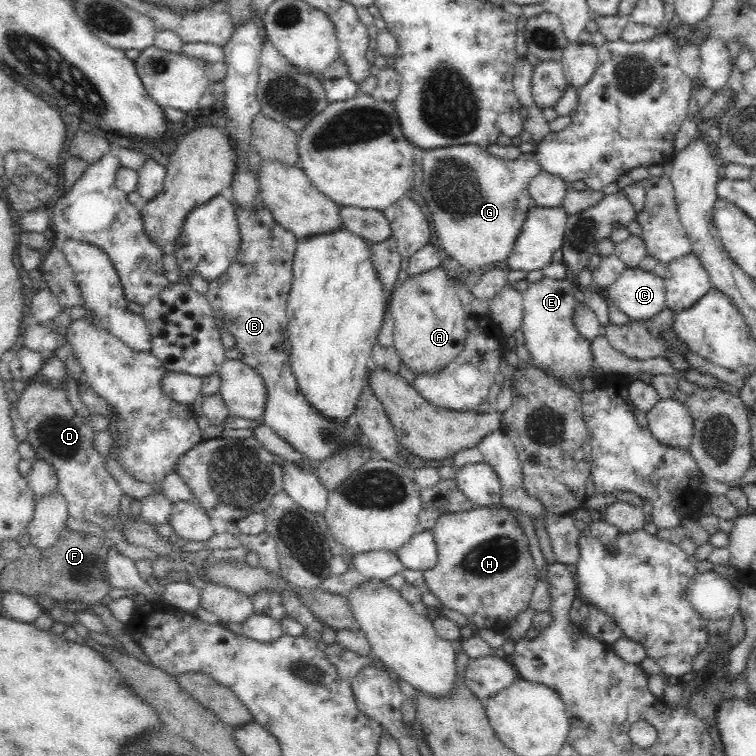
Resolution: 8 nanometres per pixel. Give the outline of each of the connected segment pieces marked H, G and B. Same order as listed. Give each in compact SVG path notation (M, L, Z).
M498 504L447 512L441 514L431 531L438 547L438 562L430 570L424 570L422 576L424 584L427 584L439 604L464 614L475 629L494 628L498 632L506 630L506 624L512 622L519 612L530 607L536 564L530 553L528 538L510 510Z
M458 143L456 146L452 144L425 149L419 156L422 156L420 162L424 170L422 196L444 253L456 260L464 268L464 273L474 273L485 267L494 268L498 263L507 262L514 251L527 212L536 206L528 190L529 182L541 171L534 154L520 153L515 159L505 162L500 156L490 154L485 146Z
M260 199L258 200L258 206L254 208L254 210L242 210L234 203L234 207L236 207L236 217L238 217L238 225L240 225L240 237L241 237L241 248L238 254L238 259L236 262L233 262L232 266L228 268L228 271L220 276L217 280L210 281L208 284L208 292L203 295L210 302L210 305L213 307L215 311L215 317L222 319L222 322L226 325L225 328L231 332L236 338L237 348L240 351L241 358L244 361L244 364L251 366L255 372L263 379L264 385L267 389L268 400L266 402L266 408L264 410L262 422L265 425L268 425L280 438L284 439L284 442L291 446L302 458L303 460L307 460L307 462L311 462L312 464L322 464L324 460L328 460L334 454L338 454L340 450L344 450L344 448L352 448L354 444L361 444L364 446L364 442L368 441L365 434L360 430L360 425L353 420L353 418L348 418L346 421L336 421L332 418L324 417L324 415L320 414L318 410L312 406L312 403L308 401L308 399L304 396L304 393L301 393L299 385L297 384L297 379L295 378L294 372L291 367L291 363L289 362L289 355L284 352L284 340L287 338L287 330L288 330L288 320L287 320L287 302L289 300L289 293L292 286L292 260L294 258L294 252L296 252L296 243L298 243L298 239L296 239L296 235L292 234L292 232L288 232L288 230L284 230L283 226L276 224L272 215L268 212L268 209L261 204Z

